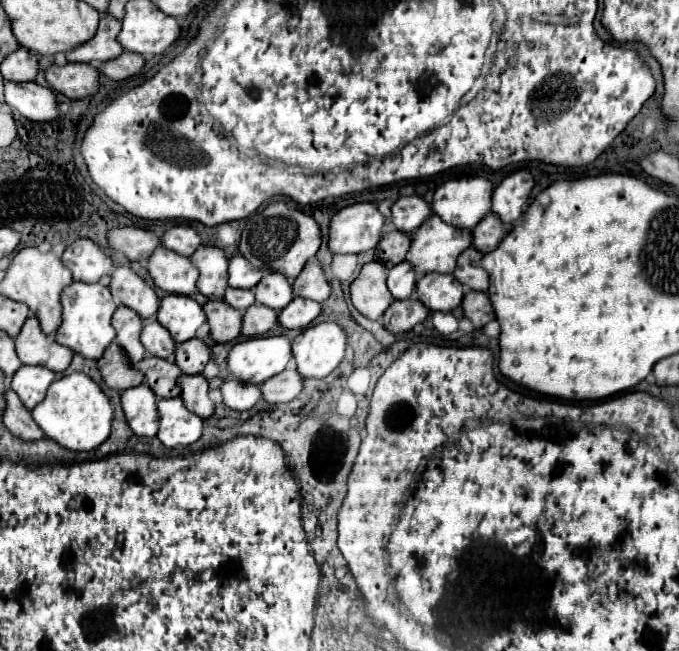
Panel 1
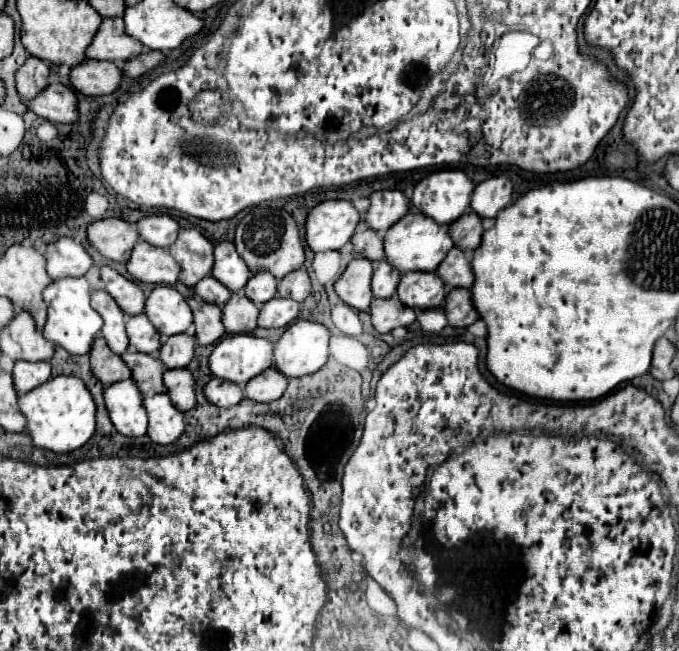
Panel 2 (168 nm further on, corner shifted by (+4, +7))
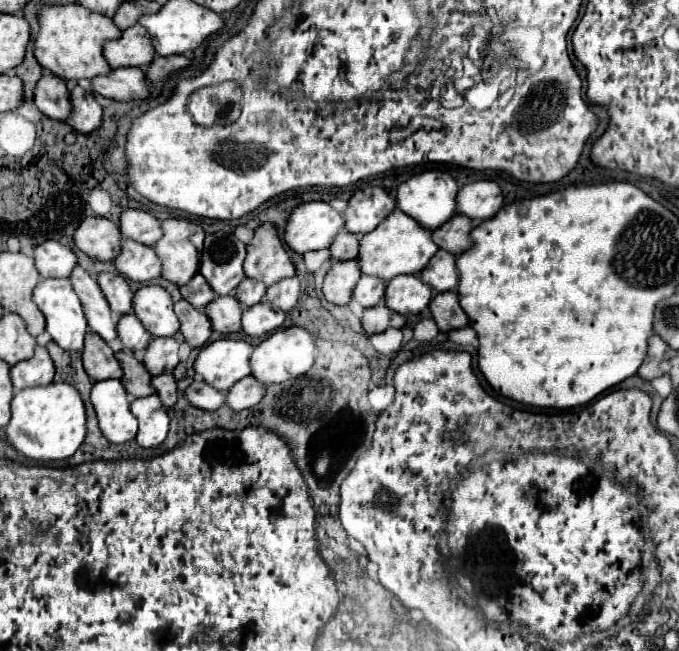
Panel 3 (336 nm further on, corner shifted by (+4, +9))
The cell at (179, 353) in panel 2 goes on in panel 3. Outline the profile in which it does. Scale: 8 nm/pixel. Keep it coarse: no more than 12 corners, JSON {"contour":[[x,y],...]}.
{"contour":[[152,338],[144,366],[150,376],[172,372],[180,338]]}

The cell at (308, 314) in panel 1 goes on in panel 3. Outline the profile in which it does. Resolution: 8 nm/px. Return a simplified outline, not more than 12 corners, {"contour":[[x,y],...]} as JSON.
{"contour":[[266,302],[244,310],[246,336],[264,336],[280,328],[284,312]]}

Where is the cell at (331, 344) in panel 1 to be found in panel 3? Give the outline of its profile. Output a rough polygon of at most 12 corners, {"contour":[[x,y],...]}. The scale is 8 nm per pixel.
{"contour":[[298,326],[276,330],[252,352],[264,386],[302,376],[316,338]]}

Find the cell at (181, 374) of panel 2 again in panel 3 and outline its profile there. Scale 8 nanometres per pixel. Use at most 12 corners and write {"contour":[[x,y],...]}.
{"contour":[[160,374],[150,380],[164,408],[178,400],[172,374]]}

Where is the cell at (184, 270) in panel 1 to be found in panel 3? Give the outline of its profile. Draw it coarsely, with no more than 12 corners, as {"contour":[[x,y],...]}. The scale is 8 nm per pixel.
{"contour":[[122,240],[114,264],[124,278],[146,282],[160,276],[154,248]]}

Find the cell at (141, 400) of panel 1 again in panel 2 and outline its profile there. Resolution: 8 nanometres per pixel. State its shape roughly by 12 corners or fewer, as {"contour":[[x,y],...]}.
{"contour":[[132,378],[104,390],[108,416],[124,436],[144,436],[148,418]]}

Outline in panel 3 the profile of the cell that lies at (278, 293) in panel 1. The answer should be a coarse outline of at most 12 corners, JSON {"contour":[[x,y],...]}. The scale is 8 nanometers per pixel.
{"contour":[[246,278],[234,296],[242,308],[258,304],[266,294],[262,282]]}

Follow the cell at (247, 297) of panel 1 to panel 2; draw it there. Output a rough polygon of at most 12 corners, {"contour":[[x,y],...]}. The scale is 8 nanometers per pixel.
{"contour":[[206,276],[194,286],[196,296],[224,306],[232,292],[216,278]]}

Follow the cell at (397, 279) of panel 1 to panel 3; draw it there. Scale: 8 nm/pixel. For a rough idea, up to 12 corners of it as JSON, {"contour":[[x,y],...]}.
{"contour":[[362,276],[352,300],[362,308],[382,302],[384,280]]}

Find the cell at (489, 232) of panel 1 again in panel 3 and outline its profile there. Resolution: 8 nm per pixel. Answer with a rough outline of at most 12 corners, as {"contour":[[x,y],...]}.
{"contour":[[456,214],[432,230],[432,240],[454,256],[470,248],[472,220]]}

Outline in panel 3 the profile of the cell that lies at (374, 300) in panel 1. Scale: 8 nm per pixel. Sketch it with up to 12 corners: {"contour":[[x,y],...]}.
{"contour":[[356,260],[334,262],[324,276],[324,298],[348,304],[360,278]]}

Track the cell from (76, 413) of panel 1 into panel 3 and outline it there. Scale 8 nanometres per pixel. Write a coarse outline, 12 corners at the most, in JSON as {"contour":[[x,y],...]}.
{"contour":[[70,384],[20,390],[6,426],[30,460],[70,458],[86,410]]}

